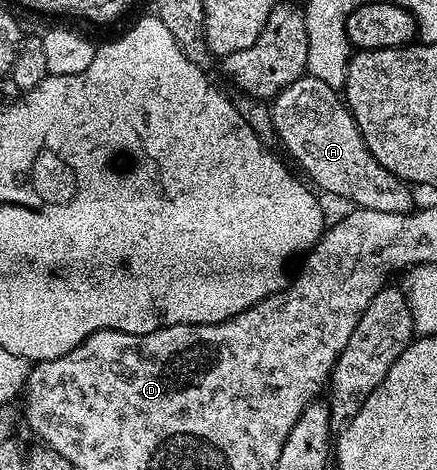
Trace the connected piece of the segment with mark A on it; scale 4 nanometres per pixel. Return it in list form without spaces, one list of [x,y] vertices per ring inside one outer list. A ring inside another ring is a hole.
[[[299,77],[271,98],[270,110],[275,140],[284,144],[285,151],[296,160],[295,168],[321,194],[333,193],[344,201],[352,201],[348,203],[353,206],[370,211],[413,212],[409,182],[386,171],[370,155],[343,96],[322,83],[322,79]]]

